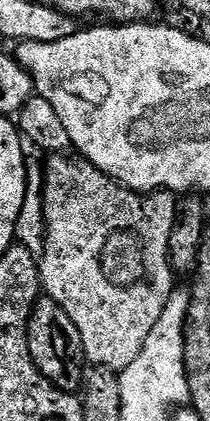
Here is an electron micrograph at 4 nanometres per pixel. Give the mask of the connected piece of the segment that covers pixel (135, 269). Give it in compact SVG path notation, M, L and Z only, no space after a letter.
M52 154L47 157L48 165L45 166L44 172L44 236L42 245L44 245L44 257L39 257L40 265L40 283L43 291L47 293L51 300L58 302L62 310L78 326L78 334L82 338L84 347L84 359L89 365L96 365L102 368L108 368L115 374L126 370L128 366L138 356L146 341L151 338L151 330L158 318L162 315L162 310L166 307L167 299L170 298L174 287L174 273L172 271L172 259L168 256L168 247L170 246L170 234L176 229L176 202L177 197L170 192L150 192L141 194L124 187L123 184L116 183L105 174L99 172L94 165L89 164L83 158L71 160L68 154Z

